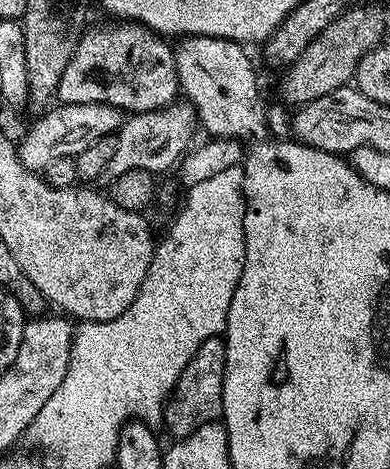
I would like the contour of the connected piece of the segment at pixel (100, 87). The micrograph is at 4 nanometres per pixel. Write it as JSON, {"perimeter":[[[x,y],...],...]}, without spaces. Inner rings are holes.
{"perimeter":[[[119,21],[114,25],[115,29],[88,26],[82,32],[82,46],[99,47],[99,60],[90,63],[87,59],[73,57],[69,65],[65,65],[57,92],[58,102],[108,103],[124,113],[156,111],[176,102],[181,92],[172,44],[167,44],[170,42],[164,36],[155,34],[138,21]],[[123,35],[127,35],[124,43]],[[138,39],[147,42],[139,51],[139,59],[135,56],[135,42]]]}

